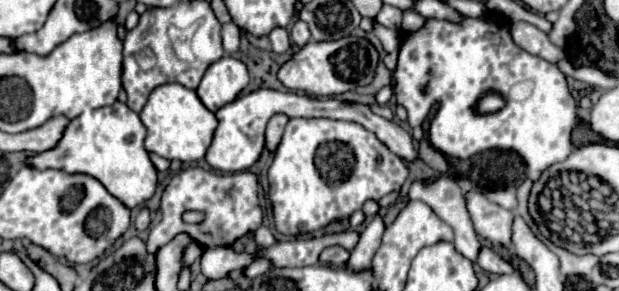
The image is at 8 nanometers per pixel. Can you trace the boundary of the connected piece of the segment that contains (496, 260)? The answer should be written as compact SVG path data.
M482 248L482 250L480 250L476 264L478 264L482 270L490 272L490 274L512 274L512 272L514 272L512 264L506 262L506 260L502 260L502 258L500 258L494 250L490 250L490 248Z

